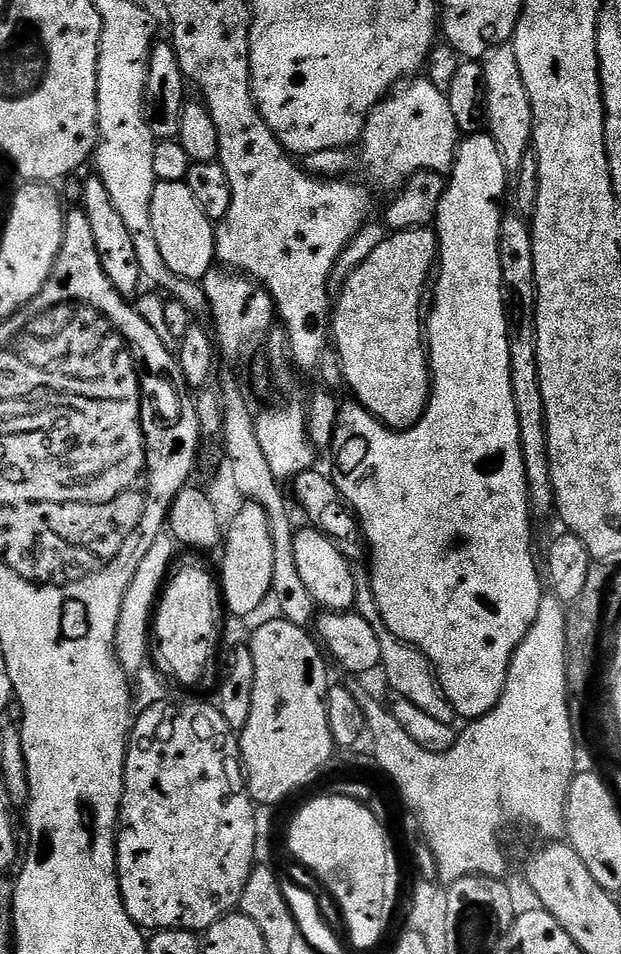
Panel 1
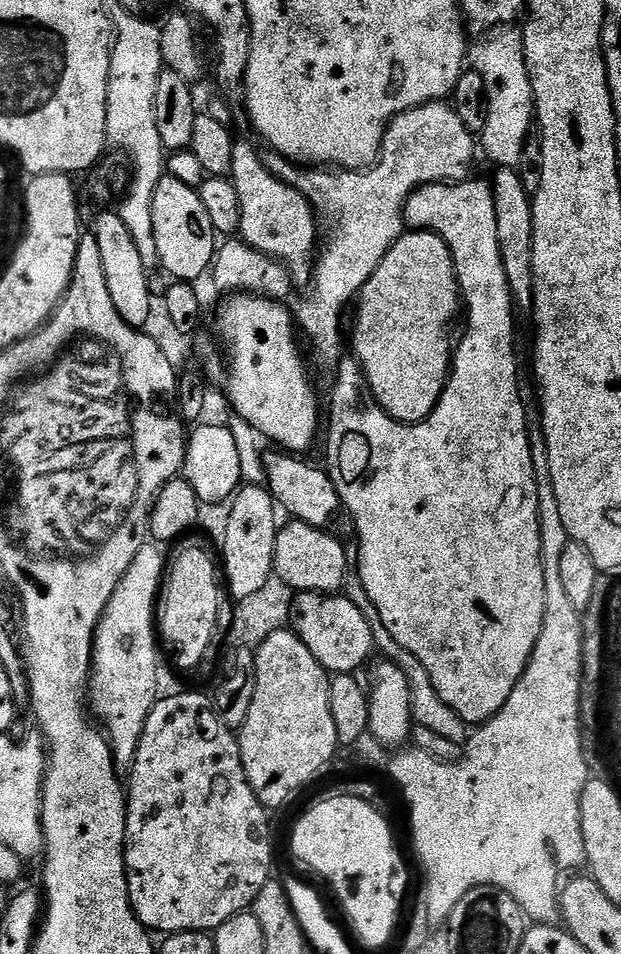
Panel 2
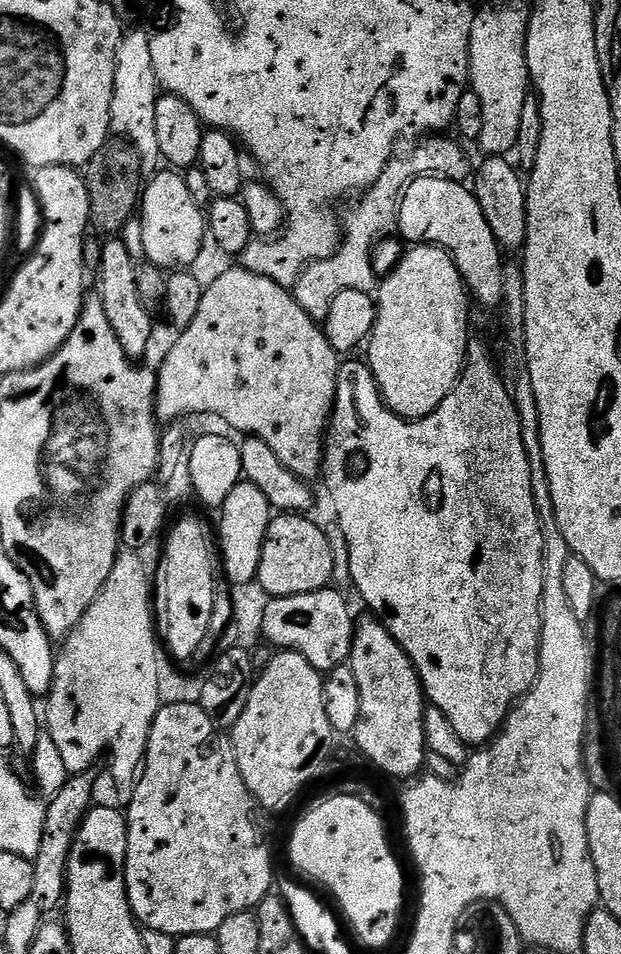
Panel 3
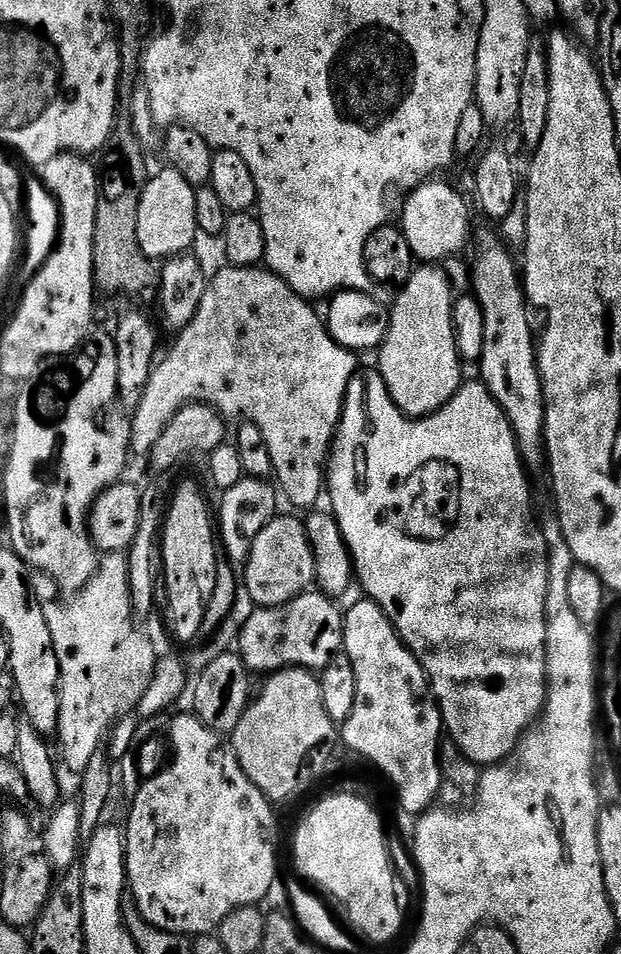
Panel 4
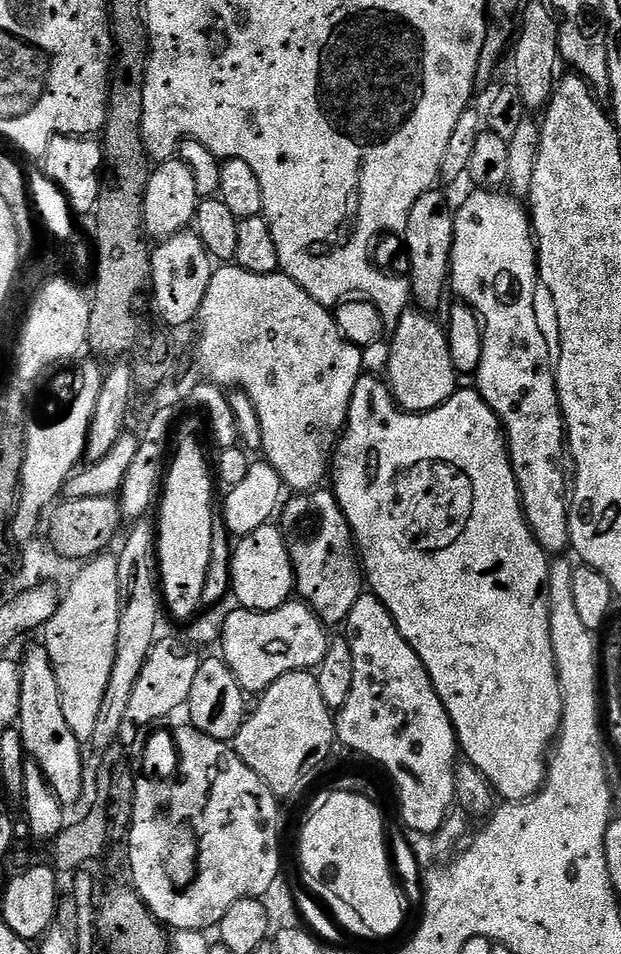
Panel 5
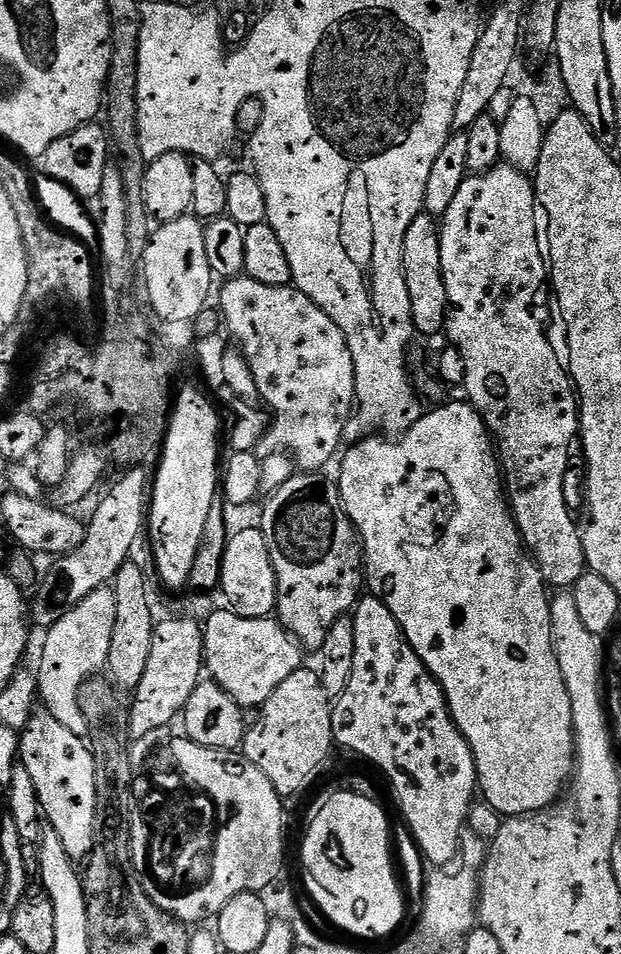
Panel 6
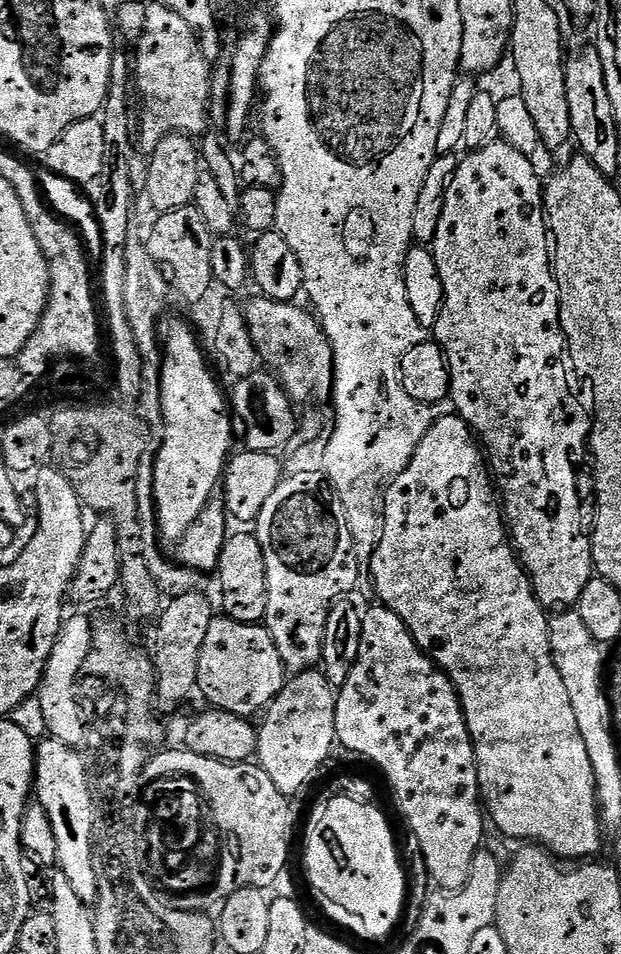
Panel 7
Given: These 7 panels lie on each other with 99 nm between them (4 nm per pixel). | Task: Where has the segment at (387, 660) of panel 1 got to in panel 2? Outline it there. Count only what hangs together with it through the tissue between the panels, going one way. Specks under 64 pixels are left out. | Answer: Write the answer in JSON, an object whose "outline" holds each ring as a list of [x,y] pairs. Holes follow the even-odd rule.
{"outline":[[[349,574],[344,579],[344,587],[342,595],[350,602],[354,602],[354,606],[358,606],[358,610],[366,618],[366,623],[370,625],[372,631],[372,642],[377,653],[381,657],[387,658],[403,668],[408,675],[408,685],[410,686],[410,710],[415,727],[425,727],[431,733],[438,734],[441,738],[446,738],[449,742],[454,742],[461,746],[467,744],[470,735],[470,726],[462,718],[458,718],[458,714],[454,714],[454,710],[450,710],[450,706],[446,706],[446,702],[442,702],[442,698],[438,698],[438,690],[434,690],[434,682],[430,682],[430,674],[426,674],[426,670],[420,665],[415,658],[408,652],[404,652],[398,646],[398,642],[394,642],[394,638],[390,638],[390,634],[386,630],[386,626],[382,626],[382,618],[378,618],[378,610],[374,610],[374,602],[370,602],[370,594],[366,594],[366,586],[362,586],[359,575]]]}

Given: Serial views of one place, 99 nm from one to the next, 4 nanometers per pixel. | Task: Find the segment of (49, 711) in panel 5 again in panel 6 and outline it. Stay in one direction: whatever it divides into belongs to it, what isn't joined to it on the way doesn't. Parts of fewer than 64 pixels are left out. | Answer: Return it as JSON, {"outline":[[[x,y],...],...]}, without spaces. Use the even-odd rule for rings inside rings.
{"outline":[[[40,706],[33,709],[30,722],[21,729],[18,758],[30,773],[39,807],[45,819],[47,816],[47,823],[62,838],[66,852],[73,860],[91,855],[96,846],[97,792],[95,760],[89,743]]]}

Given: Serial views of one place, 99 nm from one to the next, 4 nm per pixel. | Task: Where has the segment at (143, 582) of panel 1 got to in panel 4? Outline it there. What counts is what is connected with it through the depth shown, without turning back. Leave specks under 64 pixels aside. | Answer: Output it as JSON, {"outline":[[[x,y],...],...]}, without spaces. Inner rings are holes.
{"outline":[[[105,552],[99,557],[96,573],[82,591],[75,593],[64,605],[48,604],[46,613],[53,638],[54,653],[60,667],[61,713],[55,735],[60,738],[62,764],[75,774],[82,774],[90,766],[90,757],[111,733],[115,723],[140,705],[146,686],[150,686],[156,669],[156,648],[136,629],[137,617],[133,613],[130,596],[128,558],[122,552]]]}

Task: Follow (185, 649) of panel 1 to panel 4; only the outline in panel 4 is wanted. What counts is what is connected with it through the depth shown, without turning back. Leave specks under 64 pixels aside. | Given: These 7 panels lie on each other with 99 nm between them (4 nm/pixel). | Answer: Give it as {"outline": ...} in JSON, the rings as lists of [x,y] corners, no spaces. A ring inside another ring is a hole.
{"outline":[[[184,484],[171,493],[170,503],[167,505],[167,516],[164,519],[162,527],[162,544],[164,540],[164,588],[168,591],[168,628],[172,631],[172,636],[176,640],[181,640],[184,646],[191,645],[195,637],[201,635],[203,618],[206,616],[206,610],[210,606],[210,598],[214,594],[214,578],[216,577],[216,557],[218,555],[218,532],[214,527],[214,512],[208,509],[208,504],[204,501],[204,496],[200,493],[200,488],[196,484]]]}

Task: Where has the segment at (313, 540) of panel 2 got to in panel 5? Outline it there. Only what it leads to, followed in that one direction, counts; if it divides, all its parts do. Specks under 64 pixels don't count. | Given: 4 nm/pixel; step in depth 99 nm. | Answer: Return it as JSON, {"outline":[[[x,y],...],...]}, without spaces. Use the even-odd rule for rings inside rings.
{"outline":[[[275,523],[258,526],[250,534],[239,537],[232,549],[231,595],[237,605],[251,612],[278,610],[278,606],[293,599],[296,575],[292,569],[292,559],[288,553],[287,539]]]}

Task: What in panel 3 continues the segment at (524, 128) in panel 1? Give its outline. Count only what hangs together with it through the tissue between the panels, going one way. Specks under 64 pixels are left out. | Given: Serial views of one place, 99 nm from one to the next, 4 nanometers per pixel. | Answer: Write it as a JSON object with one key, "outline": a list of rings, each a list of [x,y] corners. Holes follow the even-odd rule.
{"outline":[[[520,6],[488,8],[473,17],[471,28],[470,50],[468,51],[468,71],[471,91],[478,94],[482,104],[482,134],[477,142],[478,147],[487,157],[506,156],[516,148],[519,127],[522,124],[522,113],[525,102],[531,91],[531,72],[525,56],[525,44],[528,41],[529,11]]]}

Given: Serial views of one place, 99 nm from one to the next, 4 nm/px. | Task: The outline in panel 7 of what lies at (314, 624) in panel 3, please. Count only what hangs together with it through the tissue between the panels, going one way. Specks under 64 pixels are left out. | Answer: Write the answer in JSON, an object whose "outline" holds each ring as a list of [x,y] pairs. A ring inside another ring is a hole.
{"outline":[[[220,614],[210,622],[210,630],[206,630],[196,679],[199,691],[204,691],[213,709],[252,718],[256,711],[267,709],[284,689],[286,669],[267,628],[243,624]]]}

